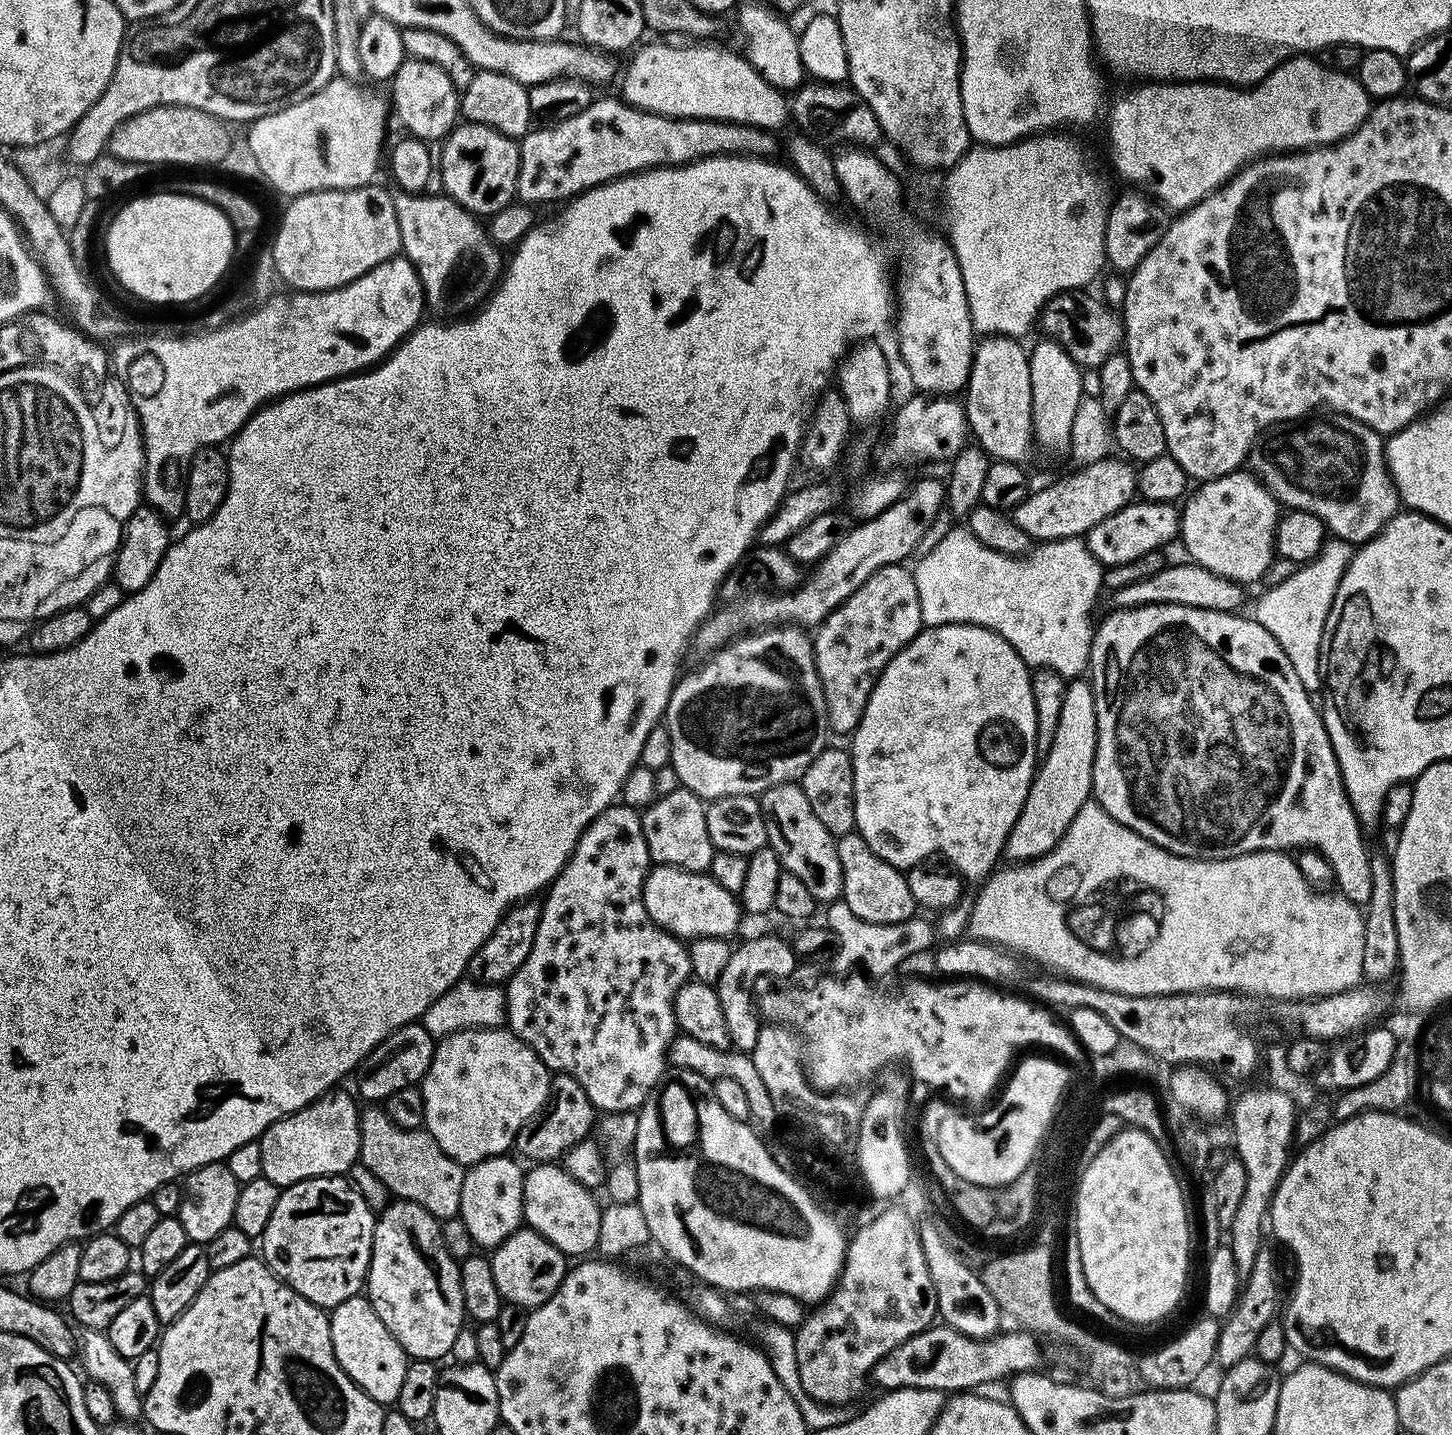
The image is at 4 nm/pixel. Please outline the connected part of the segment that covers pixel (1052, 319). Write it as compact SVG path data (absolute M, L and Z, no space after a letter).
M1077 290L1075 292L1060 292L1053 298L1044 303L1044 309L1040 311L1038 328L1044 331L1043 335L1049 340L1053 340L1081 370L1094 368L1099 370L1112 355L1121 351L1124 342L1124 322L1121 313L1115 307L1104 302L1099 295L1091 296L1091 291Z

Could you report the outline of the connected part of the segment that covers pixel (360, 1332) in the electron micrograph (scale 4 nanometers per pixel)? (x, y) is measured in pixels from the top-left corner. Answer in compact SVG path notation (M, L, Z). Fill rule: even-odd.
M367 1295L346 1298L337 1308L330 1312L330 1338L334 1342L334 1358L338 1358L338 1366L353 1382L374 1402L385 1406L395 1405L398 1394L402 1391L402 1378L406 1378L406 1370L410 1357L404 1353L402 1346L382 1326L382 1318L374 1314L374 1306Z

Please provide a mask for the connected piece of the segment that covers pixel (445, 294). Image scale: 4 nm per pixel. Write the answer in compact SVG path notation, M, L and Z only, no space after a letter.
M397 191L392 196L392 205L398 218L402 255L412 263L422 282L425 305L431 311L433 308L440 318L456 318L483 305L506 267L505 257L500 257L501 249L489 236L487 227L473 213L467 212L458 202L451 200L447 194L413 194Z

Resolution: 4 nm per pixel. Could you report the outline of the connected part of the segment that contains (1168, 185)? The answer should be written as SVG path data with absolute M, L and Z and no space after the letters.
M1308 54L1293 56L1291 60L1282 61L1265 80L1249 88L1219 82L1144 82L1139 86L1141 88L1136 88L1133 92L1118 97L1108 112L1108 152L1112 155L1112 164L1122 179L1129 180L1132 183L1129 185L1143 186L1168 210L1192 208L1200 200L1205 200L1211 192L1221 188L1244 165L1252 163L1253 160L1261 159L1269 154L1291 154L1309 148L1322 148L1329 144L1337 144L1339 140L1344 140L1350 133L1359 130L1361 122L1367 118L1370 111L1368 92L1360 85L1360 81L1355 75L1341 72L1324 62L1319 64L1316 58Z

